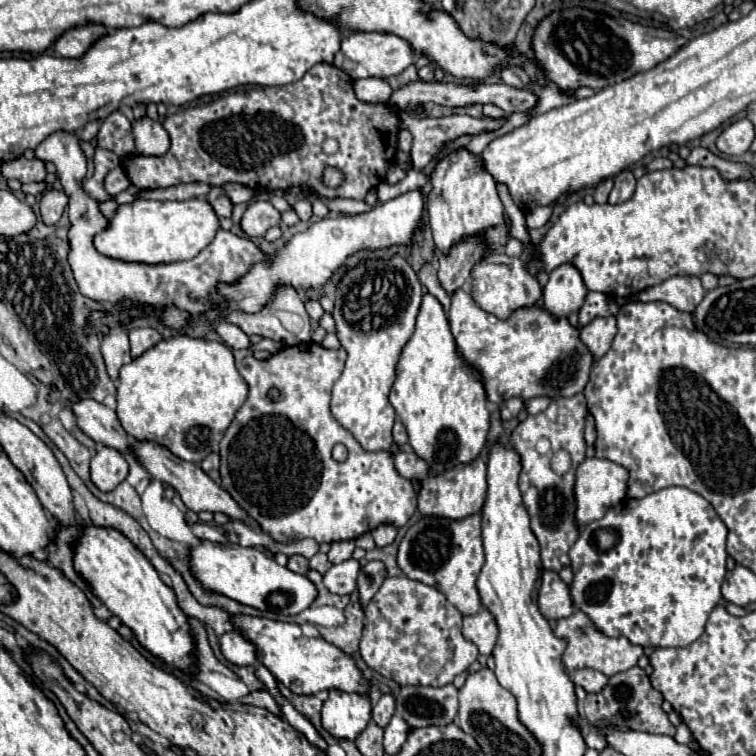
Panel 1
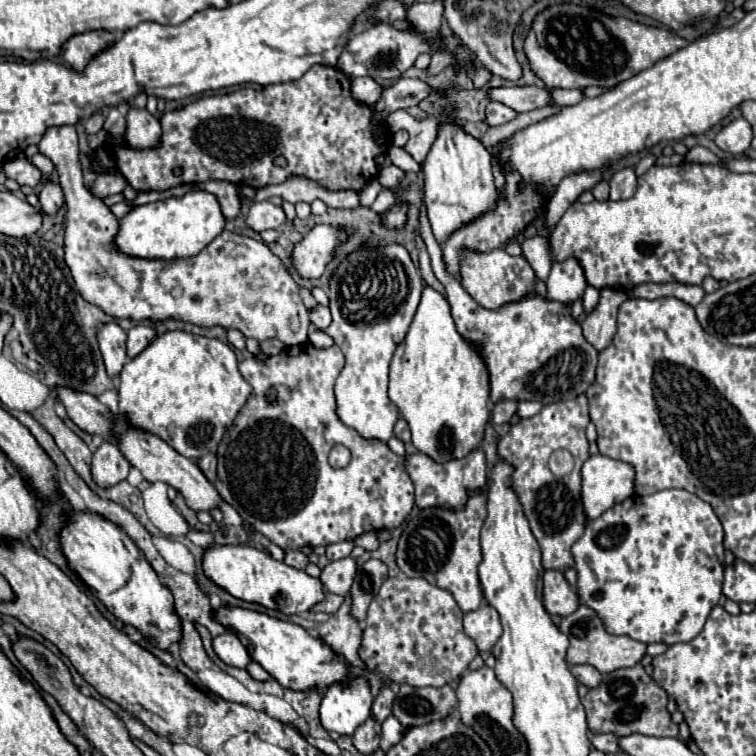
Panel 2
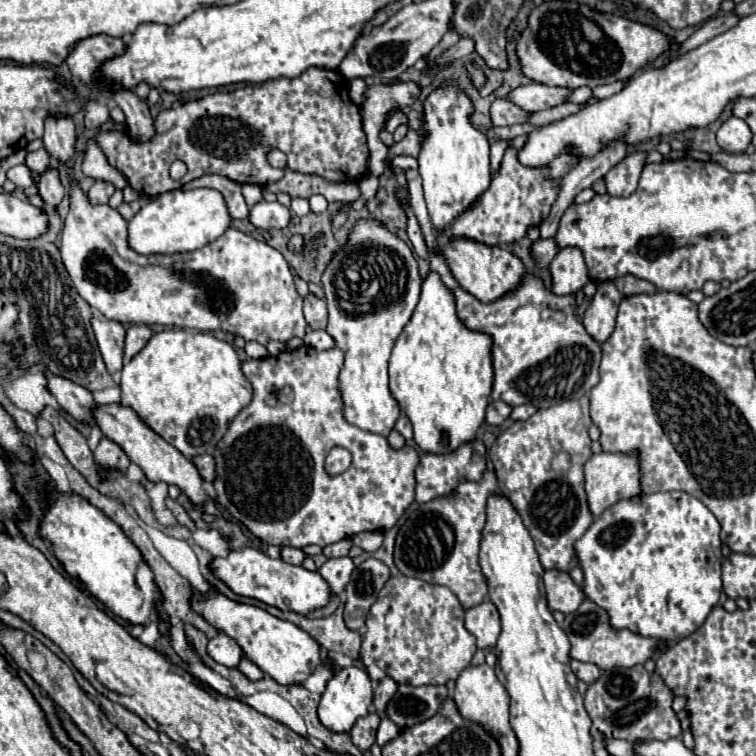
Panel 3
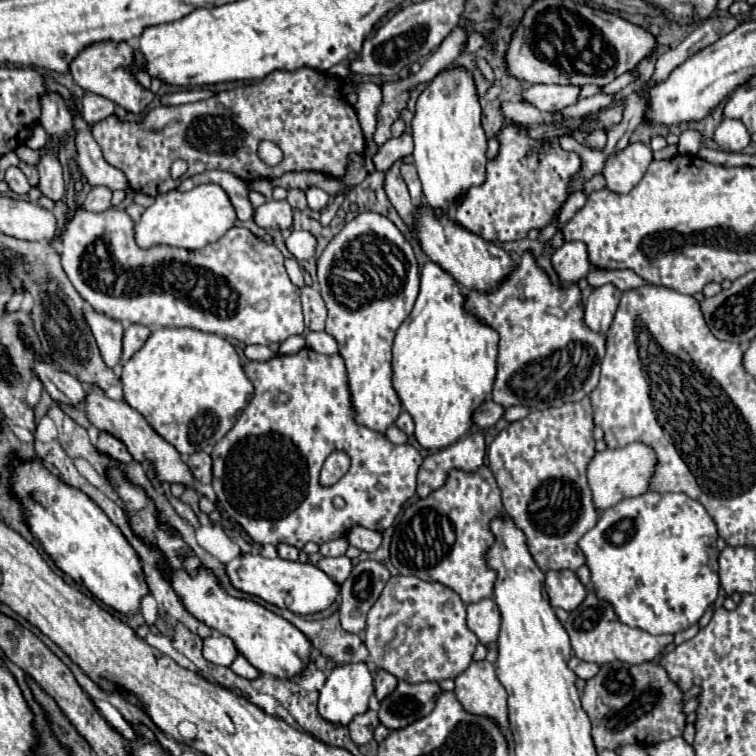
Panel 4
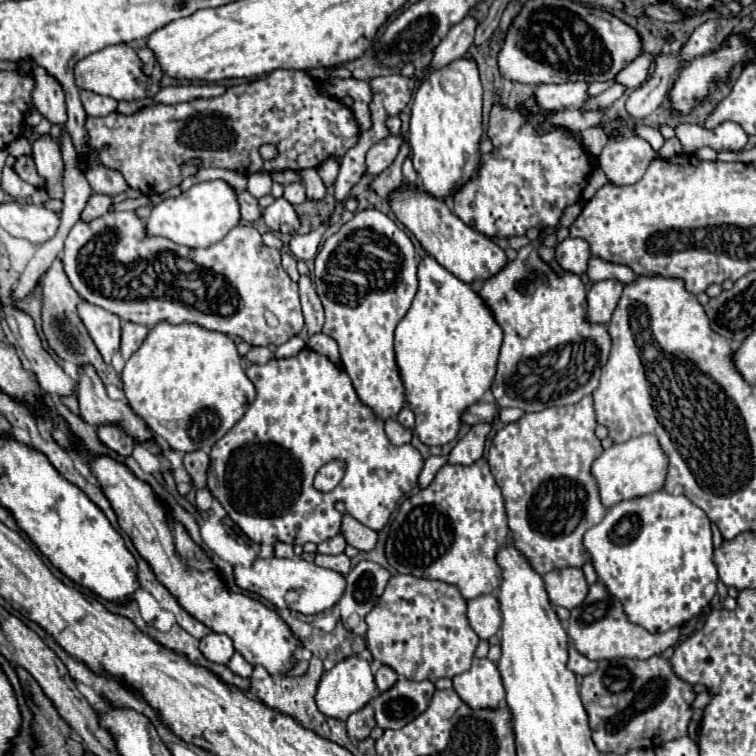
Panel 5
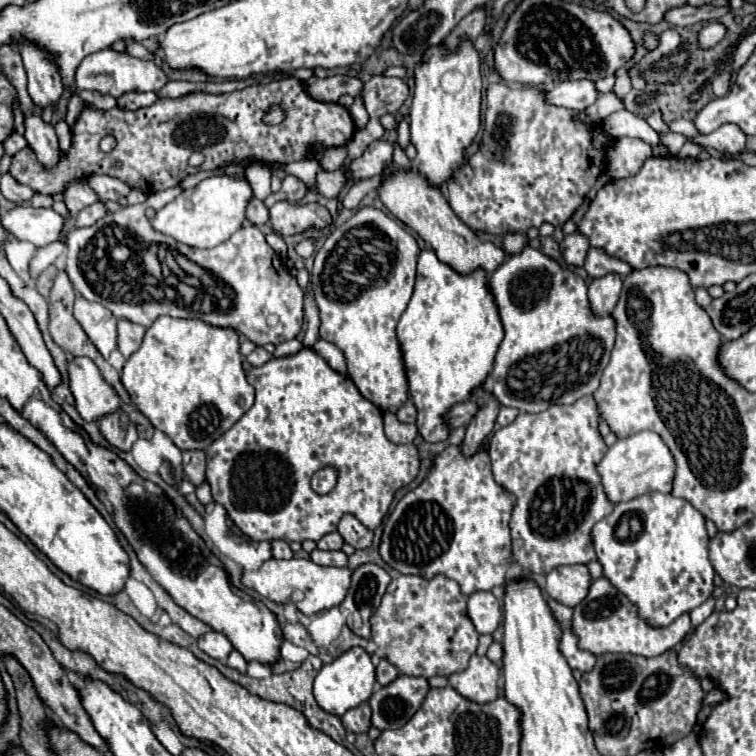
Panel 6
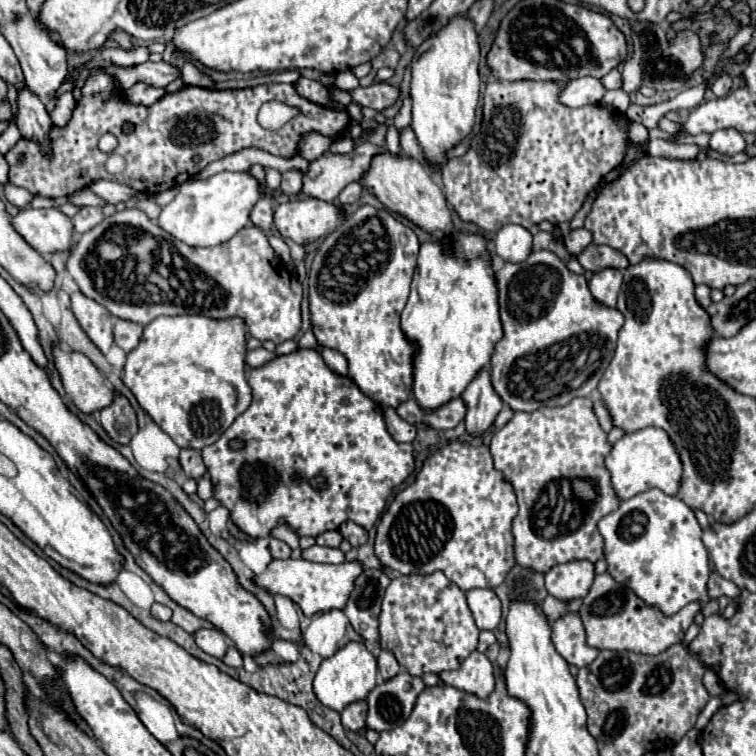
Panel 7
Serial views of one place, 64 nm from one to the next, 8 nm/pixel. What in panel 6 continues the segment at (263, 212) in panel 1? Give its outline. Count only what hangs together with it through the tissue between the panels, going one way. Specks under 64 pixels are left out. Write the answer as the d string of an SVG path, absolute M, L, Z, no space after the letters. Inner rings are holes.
M276 202L270 208L270 224L278 234L294 236L310 228L316 228L316 230L330 228L332 216L326 206L320 206L316 202L310 202L310 204Z

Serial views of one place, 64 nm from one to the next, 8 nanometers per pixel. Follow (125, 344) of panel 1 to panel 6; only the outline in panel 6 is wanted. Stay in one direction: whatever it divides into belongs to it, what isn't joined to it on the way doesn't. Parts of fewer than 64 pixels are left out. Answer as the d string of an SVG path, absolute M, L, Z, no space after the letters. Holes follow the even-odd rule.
M76 296L74 316L94 342L98 352L108 358L108 354L116 348L116 318L110 310L100 306L98 302L90 302L84 296Z

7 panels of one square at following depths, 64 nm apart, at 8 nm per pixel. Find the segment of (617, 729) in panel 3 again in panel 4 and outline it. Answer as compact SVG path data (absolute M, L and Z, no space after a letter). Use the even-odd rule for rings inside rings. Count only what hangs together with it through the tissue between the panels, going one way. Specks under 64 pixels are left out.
M620 660L602 664L598 674L586 682L582 706L592 722L592 738L598 750L618 750L624 744L652 746L682 736L686 726L684 696L668 678L660 662L624 664Z

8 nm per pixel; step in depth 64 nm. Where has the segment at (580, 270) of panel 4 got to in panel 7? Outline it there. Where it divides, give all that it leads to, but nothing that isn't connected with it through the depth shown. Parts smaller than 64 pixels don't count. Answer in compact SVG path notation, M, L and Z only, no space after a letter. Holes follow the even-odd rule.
M576 228L564 238L564 246L570 252L570 256L578 256L590 242L592 242L592 232L588 232L586 228Z

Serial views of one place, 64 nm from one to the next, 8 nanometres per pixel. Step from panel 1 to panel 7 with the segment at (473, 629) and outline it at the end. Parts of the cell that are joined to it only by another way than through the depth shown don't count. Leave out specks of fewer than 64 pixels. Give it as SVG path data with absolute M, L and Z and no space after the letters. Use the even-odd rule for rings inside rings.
M474 588L472 592L466 592L466 598L468 598L468 606L474 614L476 626L480 630L494 630L500 624L502 604L494 590Z

